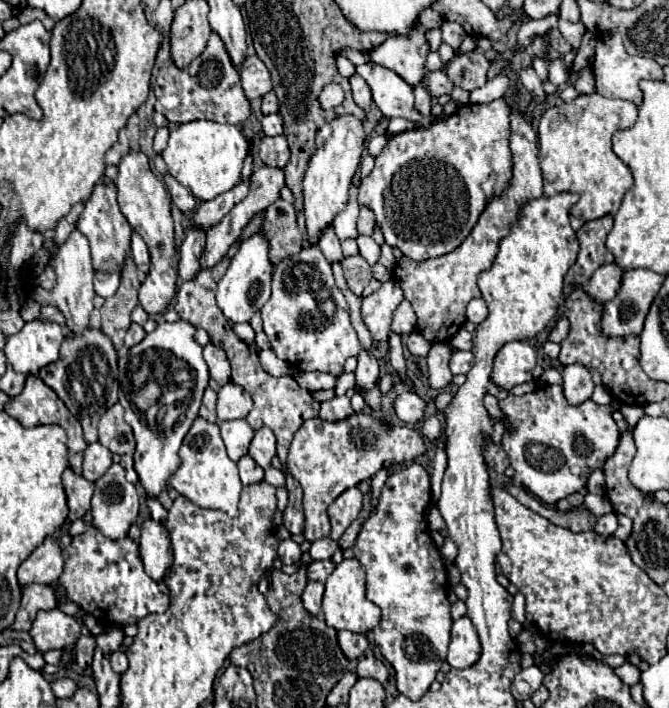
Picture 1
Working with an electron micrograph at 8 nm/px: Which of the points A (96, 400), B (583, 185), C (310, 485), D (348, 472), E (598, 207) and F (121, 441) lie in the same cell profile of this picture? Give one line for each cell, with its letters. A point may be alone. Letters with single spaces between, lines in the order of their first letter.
A
B E
C D
F

